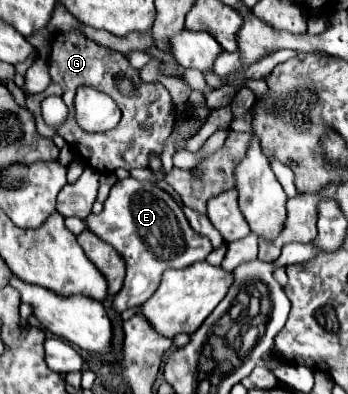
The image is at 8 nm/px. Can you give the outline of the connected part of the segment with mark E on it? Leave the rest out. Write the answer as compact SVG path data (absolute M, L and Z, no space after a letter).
M132 177L116 181L100 215L88 215L88 229L106 243L114 245L126 259L126 279L120 293L114 297L118 313L146 303L158 289L166 269L184 269L196 261L204 261L212 251L206 237L192 231L182 209L172 196L156 185L136 181Z

